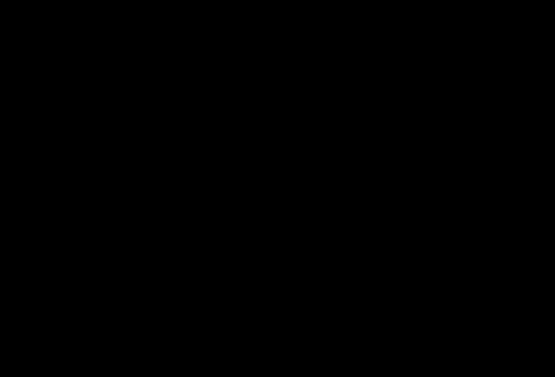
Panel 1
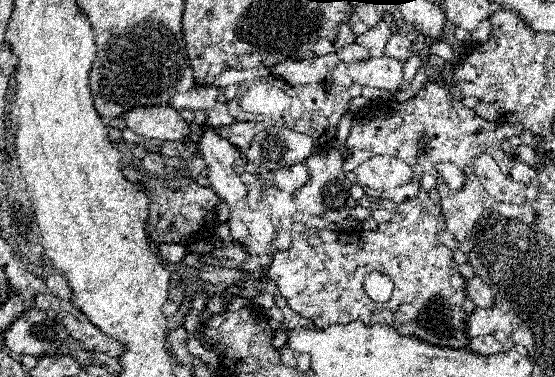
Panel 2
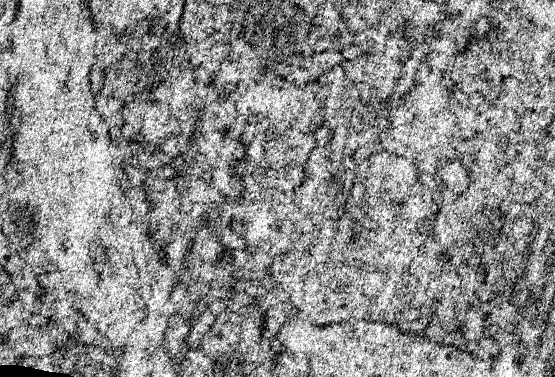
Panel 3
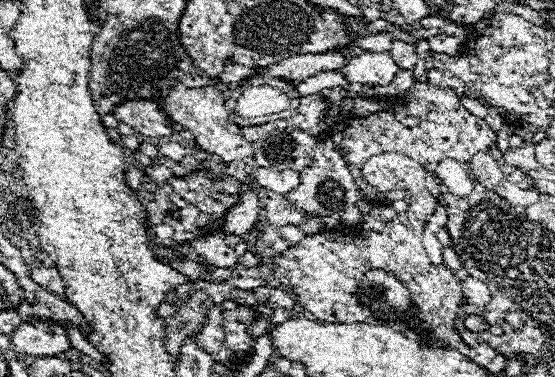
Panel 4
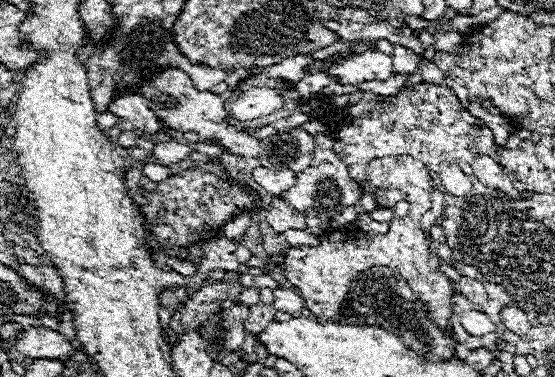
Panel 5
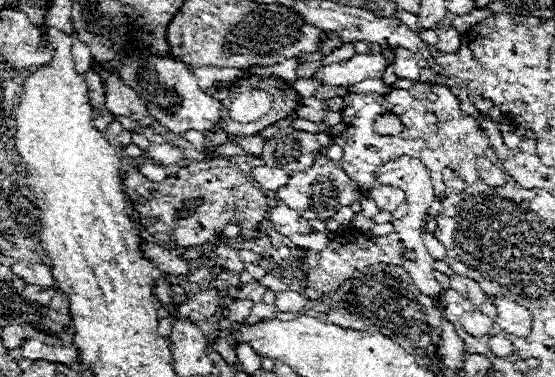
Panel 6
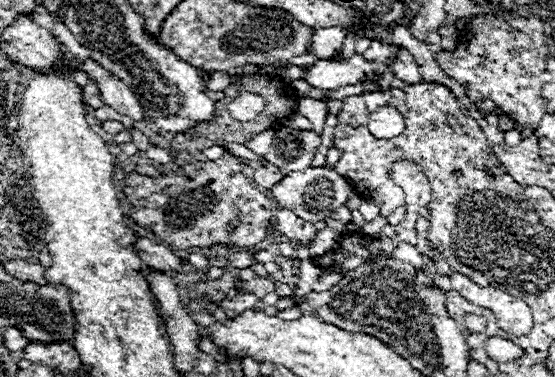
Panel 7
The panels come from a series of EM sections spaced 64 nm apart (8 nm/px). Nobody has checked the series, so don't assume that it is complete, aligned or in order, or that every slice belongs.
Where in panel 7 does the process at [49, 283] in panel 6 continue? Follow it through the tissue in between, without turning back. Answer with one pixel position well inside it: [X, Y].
[30, 273]

